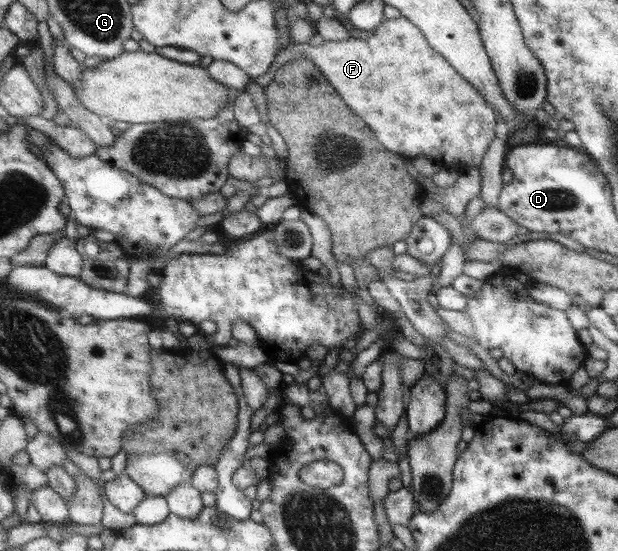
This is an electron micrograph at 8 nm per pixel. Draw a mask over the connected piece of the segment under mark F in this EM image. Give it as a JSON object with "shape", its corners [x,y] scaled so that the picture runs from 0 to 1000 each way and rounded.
{"shape":[[[655,31],[623,36],[600,56],[595,71],[563,67],[560,74],[524,74],[506,85],[502,80],[474,78],[451,93],[432,132],[408,142],[424,160],[432,156],[443,131],[464,113],[487,109],[487,100],[503,111],[539,156],[563,198],[584,216],[607,243],[607,252],[626,274],[657,287],[684,283],[706,292],[714,303],[746,309],[777,303],[782,283],[799,250],[803,225],[798,198],[785,178],[730,123],[707,93],[701,93],[686,65]]]}

